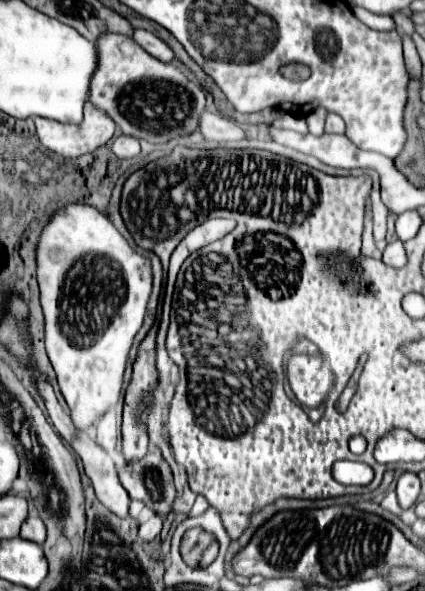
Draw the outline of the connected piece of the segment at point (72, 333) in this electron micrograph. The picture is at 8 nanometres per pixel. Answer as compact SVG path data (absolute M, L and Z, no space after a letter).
M70 203L56 211L52 221L44 225L36 245L36 269L44 309L46 351L58 375L58 385L70 407L74 425L78 429L88 429L96 425L96 421L114 407L120 397L126 357L134 335L142 327L146 301L152 289L150 261L126 243L104 213L84 203Z

